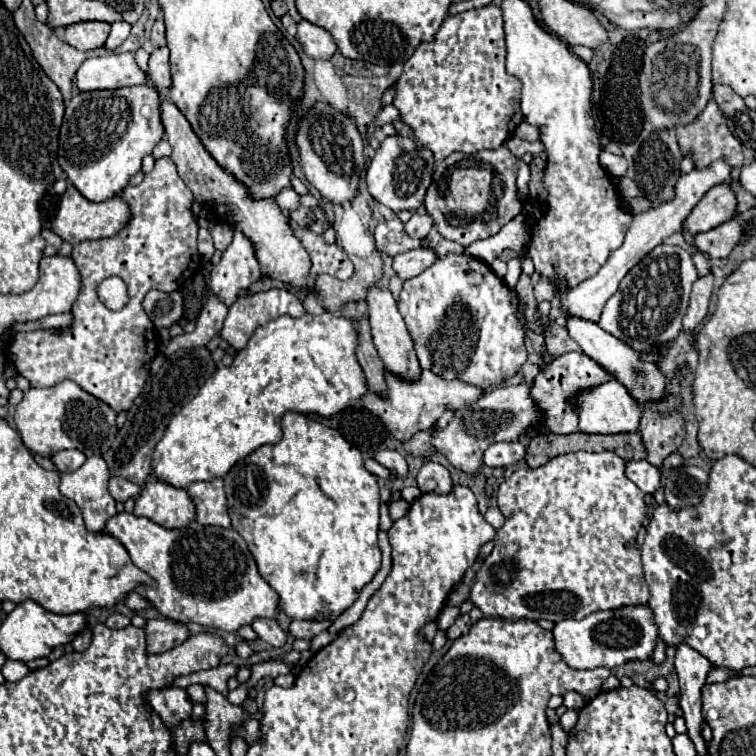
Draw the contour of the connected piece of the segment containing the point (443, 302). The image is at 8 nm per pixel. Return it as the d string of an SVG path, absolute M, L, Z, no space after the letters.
M465 253L437 257L421 275L403 283L399 313L407 323L423 369L443 379L459 379L479 389L489 389L513 377L527 361L525 327L517 315L519 311L525 313L525 303L487 263L481 261L481 273L473 271L471 263L473 257Z

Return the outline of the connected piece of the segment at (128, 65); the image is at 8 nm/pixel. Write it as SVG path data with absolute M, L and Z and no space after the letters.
M133 53L93 55L83 61L75 75L79 91L121 89L145 83L145 73L137 67Z

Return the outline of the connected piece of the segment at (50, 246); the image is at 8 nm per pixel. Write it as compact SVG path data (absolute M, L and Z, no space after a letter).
M45 229L43 233L43 239L47 241L47 247L45 247L45 255L55 255L57 251L59 251L59 247L61 247L61 237L59 235L55 235L53 231L49 231L49 229Z

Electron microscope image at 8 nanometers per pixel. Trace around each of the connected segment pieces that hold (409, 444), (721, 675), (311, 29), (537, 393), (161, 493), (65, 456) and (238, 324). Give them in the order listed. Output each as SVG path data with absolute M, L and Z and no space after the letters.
M419 431L419 433L415 433L409 441L403 443L403 449L405 449L409 455L413 455L413 457L423 457L423 459L427 459L427 457L431 457L431 455L435 453L435 449L433 449L433 445L431 445L431 435L429 435L429 431Z
M713 667L705 683L721 683L721 681L727 681L729 677L733 677L733 675L735 675L735 673L729 671L729 669L717 669L717 667Z
M309 21L299 23L297 39L299 39L303 51L313 59L331 59L333 53L337 51L333 37L325 29L321 29Z
M565 353L557 359L553 359L545 369L541 369L541 373L535 377L535 381L531 385L531 399L535 401L535 407L543 415L535 427L527 429L527 439L533 439L537 435L547 435L547 433L561 433L561 435L575 433L577 431L577 413L575 413L573 405L569 403L569 399L575 393L579 393L581 389L589 389L589 387L605 383L609 379L611 379L611 375L605 373L605 369L601 369L585 353Z
M149 481L135 501L135 515L147 517L165 529L183 529L195 519L195 505L185 489Z
M69 449L69 451L61 451L61 453L55 453L51 457L51 461L57 465L59 471L77 471L83 463L85 463L85 453L77 451L77 449Z
M269 289L263 293L255 293L255 295L243 295L229 307L229 313L223 323L223 329L219 331L219 337L225 339L233 349L239 351L247 345L253 329L277 319L279 315L291 315L291 317L305 315L305 309L303 309L303 303L299 301L299 297L289 293L287 289Z

